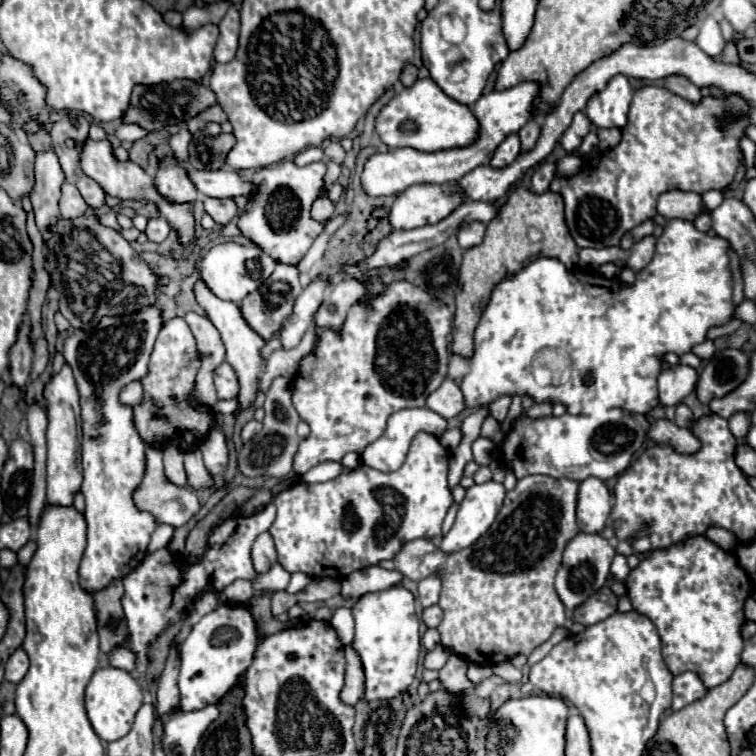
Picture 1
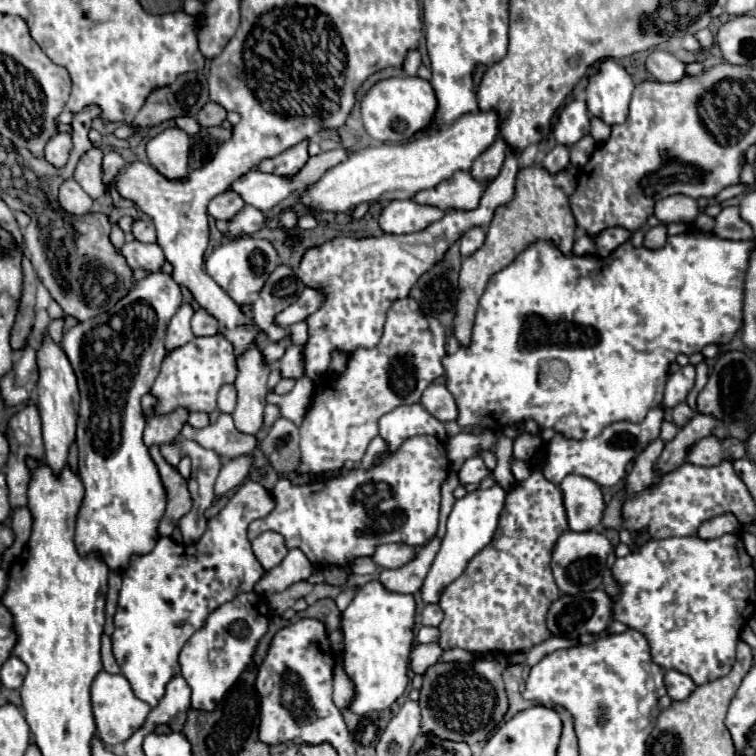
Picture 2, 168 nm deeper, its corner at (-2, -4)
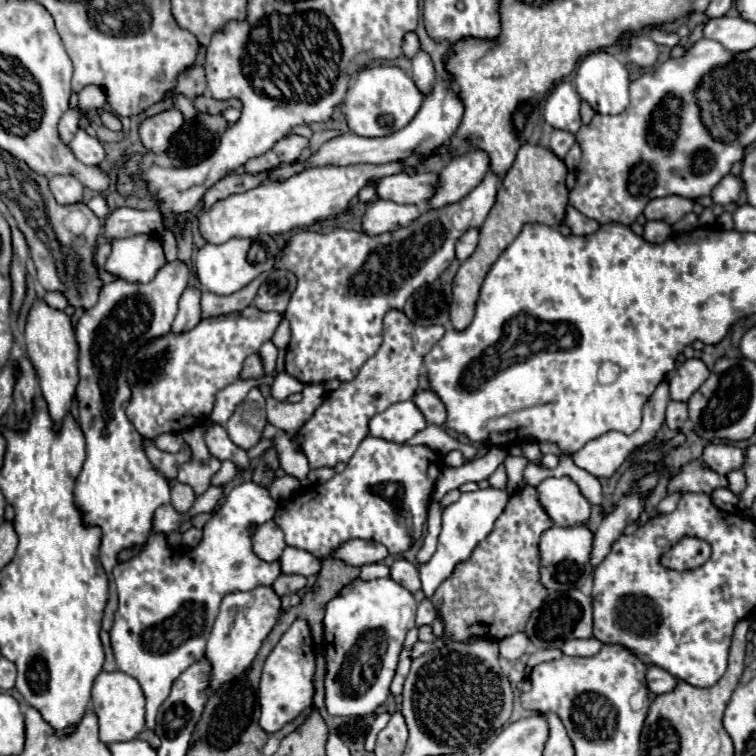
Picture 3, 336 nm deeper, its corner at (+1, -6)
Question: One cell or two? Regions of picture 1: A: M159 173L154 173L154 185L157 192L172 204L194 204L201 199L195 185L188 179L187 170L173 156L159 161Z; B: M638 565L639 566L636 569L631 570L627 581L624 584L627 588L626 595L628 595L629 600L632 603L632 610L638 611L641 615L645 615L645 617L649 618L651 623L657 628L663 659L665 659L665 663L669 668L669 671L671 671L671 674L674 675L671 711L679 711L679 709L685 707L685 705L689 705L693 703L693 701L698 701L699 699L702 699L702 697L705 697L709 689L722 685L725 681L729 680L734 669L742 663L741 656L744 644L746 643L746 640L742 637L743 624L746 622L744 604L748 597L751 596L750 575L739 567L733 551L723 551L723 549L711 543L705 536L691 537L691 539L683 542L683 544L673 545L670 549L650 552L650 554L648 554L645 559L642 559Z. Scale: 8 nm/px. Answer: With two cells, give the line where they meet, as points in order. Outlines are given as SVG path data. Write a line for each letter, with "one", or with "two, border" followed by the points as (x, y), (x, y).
A: one
B: two, border (674, 676), (690, 670), (700, 678), (708, 689)

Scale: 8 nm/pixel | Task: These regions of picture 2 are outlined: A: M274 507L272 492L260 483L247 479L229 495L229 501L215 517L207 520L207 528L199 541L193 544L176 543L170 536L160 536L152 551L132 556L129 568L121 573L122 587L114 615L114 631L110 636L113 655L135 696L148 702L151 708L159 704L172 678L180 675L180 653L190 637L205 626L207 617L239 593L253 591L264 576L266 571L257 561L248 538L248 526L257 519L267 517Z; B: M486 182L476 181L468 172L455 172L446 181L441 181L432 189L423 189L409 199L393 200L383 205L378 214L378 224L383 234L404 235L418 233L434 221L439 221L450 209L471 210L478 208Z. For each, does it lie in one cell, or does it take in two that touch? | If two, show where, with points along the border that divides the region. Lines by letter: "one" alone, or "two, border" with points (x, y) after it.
A: one
B: two, border (411, 199), (422, 204), (431, 204), (443, 212)

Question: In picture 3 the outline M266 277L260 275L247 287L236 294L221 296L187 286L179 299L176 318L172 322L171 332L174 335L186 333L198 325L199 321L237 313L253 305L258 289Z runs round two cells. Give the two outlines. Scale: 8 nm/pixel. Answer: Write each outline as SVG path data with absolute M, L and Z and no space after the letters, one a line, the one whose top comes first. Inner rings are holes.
M260 275L260 277L253 279L243 290L228 296L203 291L201 294L201 320L237 313L253 305L254 298L258 294L258 289L264 279L266 277Z
M187 286L179 299L176 318L172 322L171 332L174 335L186 333L201 321L201 294L203 290Z

